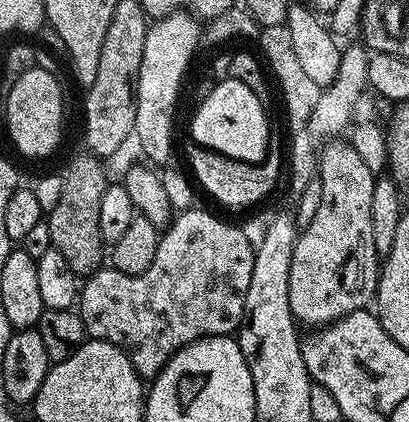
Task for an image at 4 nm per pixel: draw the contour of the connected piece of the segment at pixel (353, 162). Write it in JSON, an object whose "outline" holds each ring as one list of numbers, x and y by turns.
{"outline":[[332,140,319,152,317,177,321,184,321,204,317,207,317,216,313,216,310,224,302,227,293,248,293,264,289,268,289,308,296,323,304,327,315,326,311,328,325,327,355,310,370,307,375,289,379,287,381,269,373,244,373,219,369,216,377,175,361,160,350,141]]}

